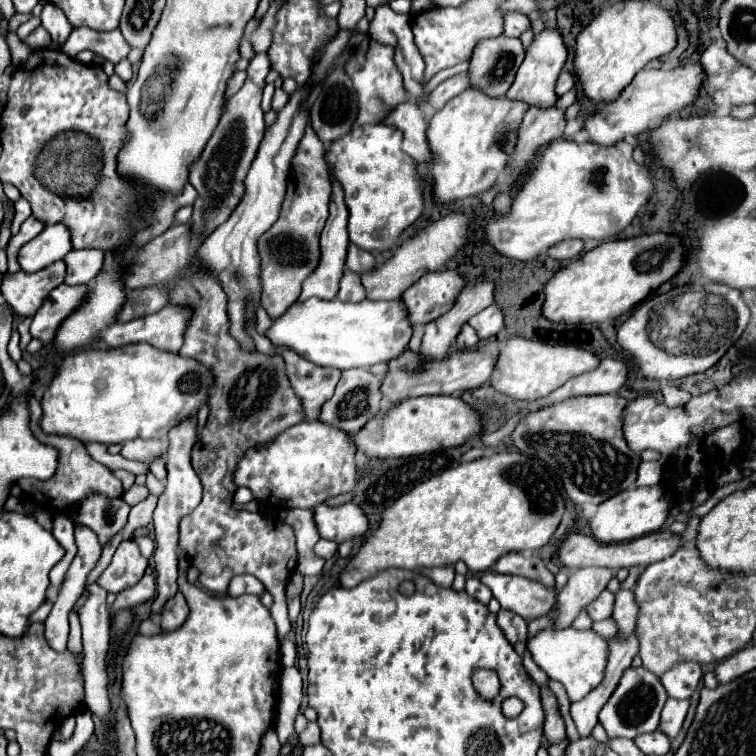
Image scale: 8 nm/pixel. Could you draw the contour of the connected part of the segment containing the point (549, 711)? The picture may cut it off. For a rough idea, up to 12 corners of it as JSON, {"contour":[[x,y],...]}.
{"contour":[[542,688],[546,714],[544,738],[558,744],[566,738],[566,726],[556,696]]}

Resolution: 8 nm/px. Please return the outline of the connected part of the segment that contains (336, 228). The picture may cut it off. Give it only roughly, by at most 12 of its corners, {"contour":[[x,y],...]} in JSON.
{"contour":[[332,178],[330,216],[320,236],[320,262],[298,302],[332,300],[348,252],[348,210]]}

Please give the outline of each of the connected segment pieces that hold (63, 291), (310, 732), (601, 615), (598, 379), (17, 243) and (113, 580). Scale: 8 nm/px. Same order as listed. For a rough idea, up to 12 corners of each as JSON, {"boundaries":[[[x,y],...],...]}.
{"boundaries":[[[60,284],[32,318],[32,336],[50,344],[90,286]],[[308,722],[298,734],[298,744],[310,746],[320,742],[320,728]],[[604,590],[588,608],[598,622],[612,616],[614,594]],[[622,360],[600,366],[546,396],[546,406],[572,396],[614,394],[628,380]],[[34,216],[24,220],[20,232],[8,242],[14,264],[18,250],[36,238],[44,224]],[[124,540],[98,584],[112,594],[134,586],[148,566]]]}

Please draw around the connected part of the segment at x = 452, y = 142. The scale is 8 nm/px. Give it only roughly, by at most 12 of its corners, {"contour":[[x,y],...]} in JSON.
{"contour":[[478,88],[426,130],[434,204],[492,188],[524,102]]}

